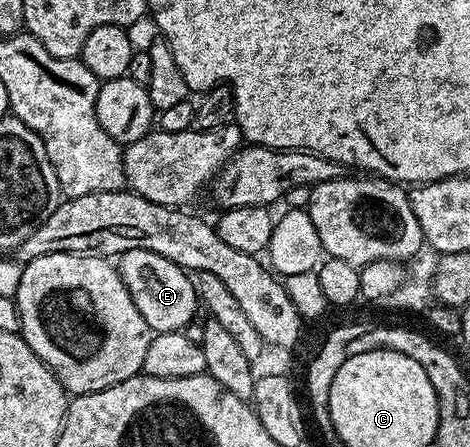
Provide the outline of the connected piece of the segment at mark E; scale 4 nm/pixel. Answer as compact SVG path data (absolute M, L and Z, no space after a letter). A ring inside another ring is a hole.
M135 249L134 251L119 254L118 268L120 278L126 283L126 291L130 291L130 299L134 299L134 307L138 307L142 319L146 319L146 323L155 332L165 333L175 329L182 331L194 321L197 316L195 315L196 309L198 310L196 288L192 286L192 277L179 265L175 265L174 262L162 255L154 255L154 251Z

